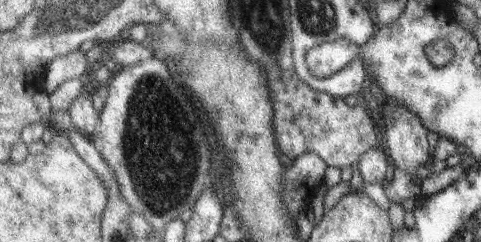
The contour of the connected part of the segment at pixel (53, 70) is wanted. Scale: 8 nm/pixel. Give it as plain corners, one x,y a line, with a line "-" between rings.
78,50
71,51
53,59
43,71
44,79
41,83
43,91
48,95
53,93
57,87
60,87
68,79
80,77
88,69
88,61
84,52

